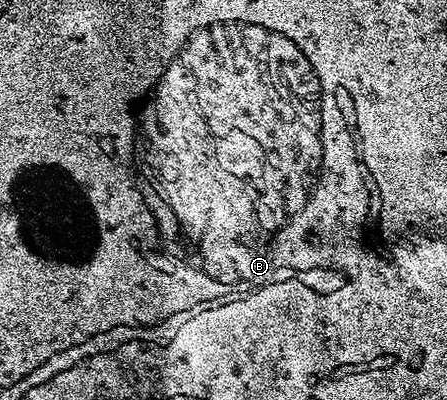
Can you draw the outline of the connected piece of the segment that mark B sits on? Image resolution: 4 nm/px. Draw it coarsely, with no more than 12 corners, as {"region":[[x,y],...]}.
{"region":[[193,27],[129,110],[129,183],[190,308],[304,280],[325,79]]}

